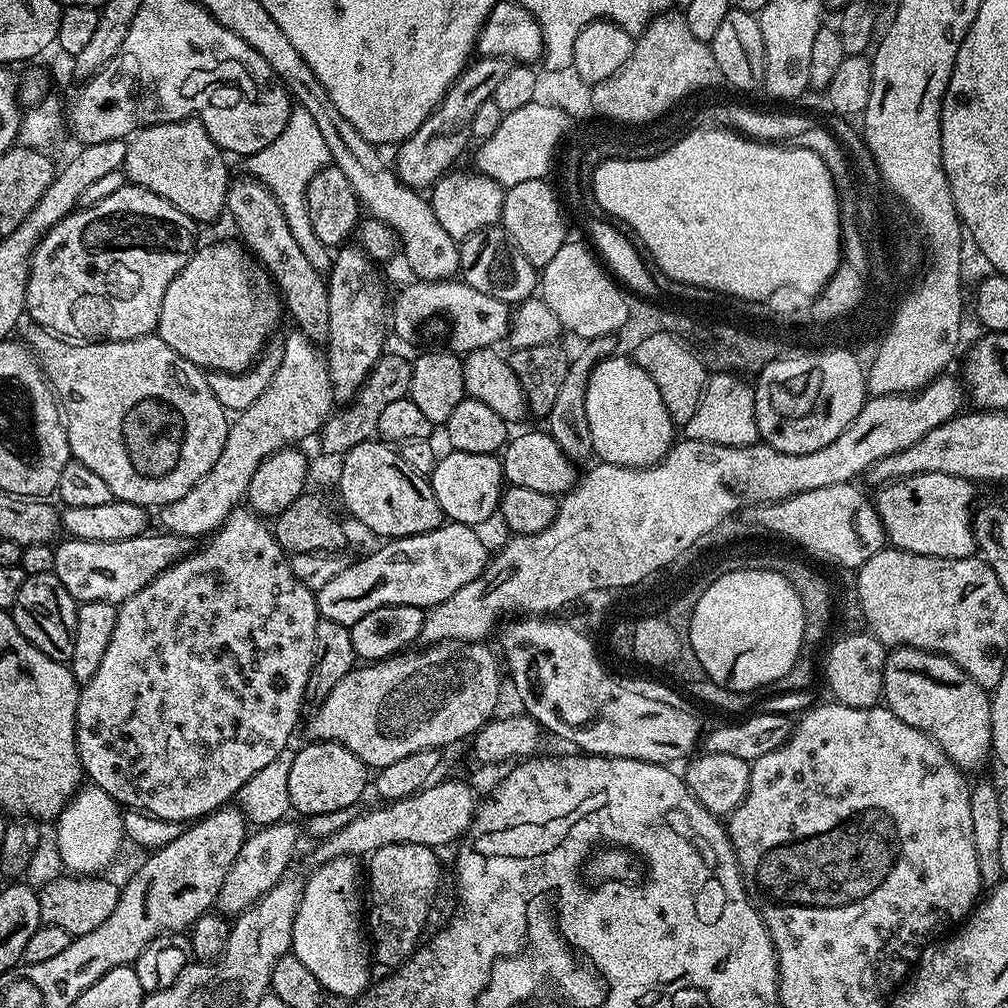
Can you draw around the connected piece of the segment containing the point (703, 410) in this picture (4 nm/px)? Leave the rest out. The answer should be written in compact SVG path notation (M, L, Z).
M718 372L707 377L704 393L698 402L698 410L694 410L694 418L682 426L682 432L687 439L714 442L727 448L750 448L760 440L760 431L756 421L756 394L751 383L730 372Z

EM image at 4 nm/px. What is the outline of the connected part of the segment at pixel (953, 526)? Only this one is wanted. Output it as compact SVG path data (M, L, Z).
M923 472L885 484L874 496L876 513L884 527L887 543L903 552L938 558L966 558L976 552L972 533L973 481L941 472Z

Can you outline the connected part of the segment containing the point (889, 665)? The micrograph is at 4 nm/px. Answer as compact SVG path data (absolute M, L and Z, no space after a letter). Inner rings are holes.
M921 648L891 649L884 657L882 700L906 726L926 733L957 768L980 768L989 762L992 751L989 689L978 686L978 682L950 658Z

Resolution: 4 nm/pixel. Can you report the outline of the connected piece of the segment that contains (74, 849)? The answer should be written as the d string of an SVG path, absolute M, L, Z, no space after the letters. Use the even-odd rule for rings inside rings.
M88 782L76 789L76 795L61 810L59 816L54 821L56 827L56 852L60 855L60 860L65 864L67 871L81 876L94 876L107 873L107 868L116 860L116 855L120 852L120 847L126 844L124 835L124 812L121 805L117 804L106 790L102 790L97 784Z

